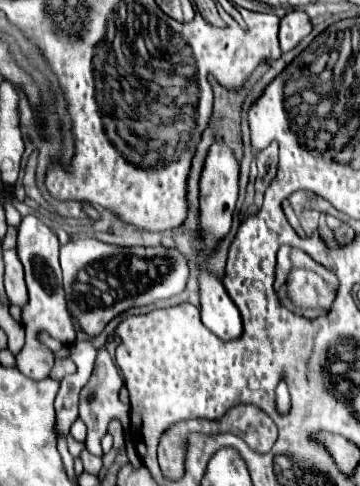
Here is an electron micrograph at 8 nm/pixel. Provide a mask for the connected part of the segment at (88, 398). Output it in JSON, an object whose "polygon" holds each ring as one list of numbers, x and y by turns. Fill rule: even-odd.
{"polygon":[[101,348,99,356,97,356,97,362,95,362,95,370,91,374,91,380,81,390,81,400,79,400,79,418,87,424,85,448,91,454,95,454,95,456,103,456,103,452,101,452,101,438,107,432,109,420,116,418,122,423,124,430,130,430,130,405,119,402,119,390,121,390,121,386,123,386,123,378,119,374,117,366,113,364,113,360,107,354,107,350]]}

